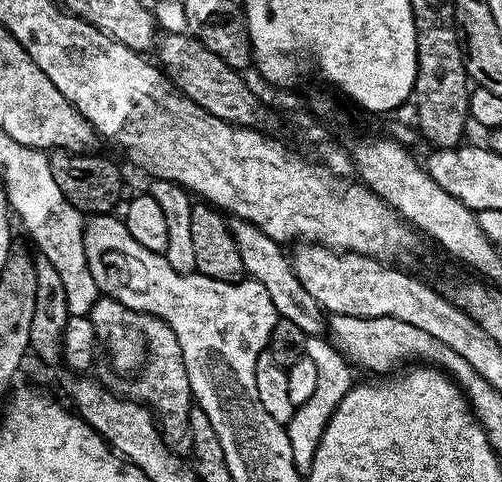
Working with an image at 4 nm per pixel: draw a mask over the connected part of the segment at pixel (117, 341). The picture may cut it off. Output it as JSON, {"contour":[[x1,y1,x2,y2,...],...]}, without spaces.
{"contour":[[100,297,95,300,90,316,98,346,107,354,111,366,112,391,129,399,137,399,151,408,163,440,171,444,171,452,184,457,193,449,191,409,193,396,185,357,177,341,177,333,165,321,144,311,134,311,121,301]]}

